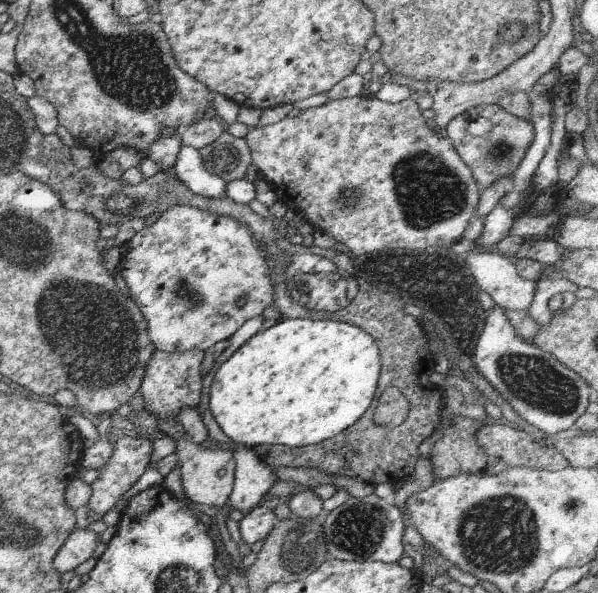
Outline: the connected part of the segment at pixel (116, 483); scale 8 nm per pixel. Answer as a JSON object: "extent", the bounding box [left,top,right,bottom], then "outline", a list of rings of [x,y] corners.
{"extent":[87,432,154,516],"outline":[[[122,432],[114,434],[112,438],[112,456],[106,462],[106,466],[99,470],[98,480],[92,482],[92,494],[90,501],[87,503],[88,508],[104,516],[109,510],[113,510],[118,500],[126,494],[140,480],[140,476],[148,470],[152,452],[154,452],[151,440],[135,439],[132,433]]]}

